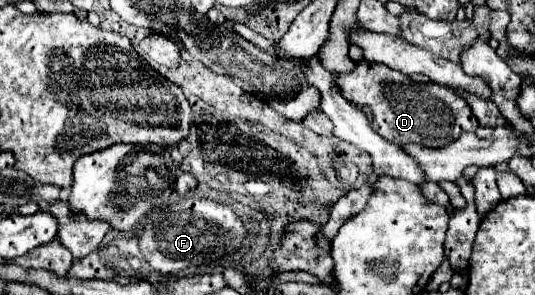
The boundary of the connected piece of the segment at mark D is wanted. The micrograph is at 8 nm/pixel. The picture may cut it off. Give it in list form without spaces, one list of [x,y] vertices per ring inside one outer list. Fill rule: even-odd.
[[[357,62],[351,74],[337,76],[337,84],[343,98],[353,104],[367,104],[373,110],[373,130],[397,146],[419,144],[443,148],[459,138],[461,132],[475,132],[479,126],[469,104],[457,92],[435,84],[417,84],[409,76],[379,62]]]

